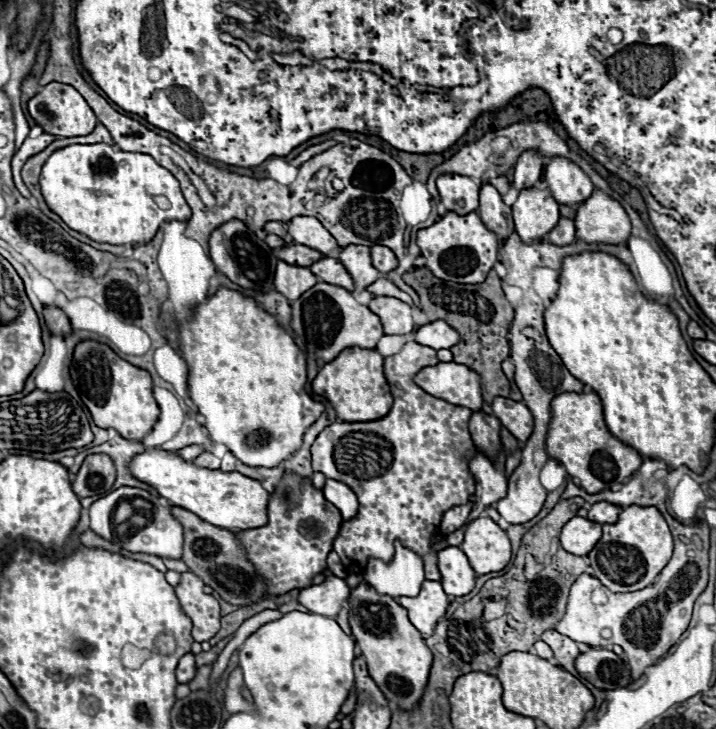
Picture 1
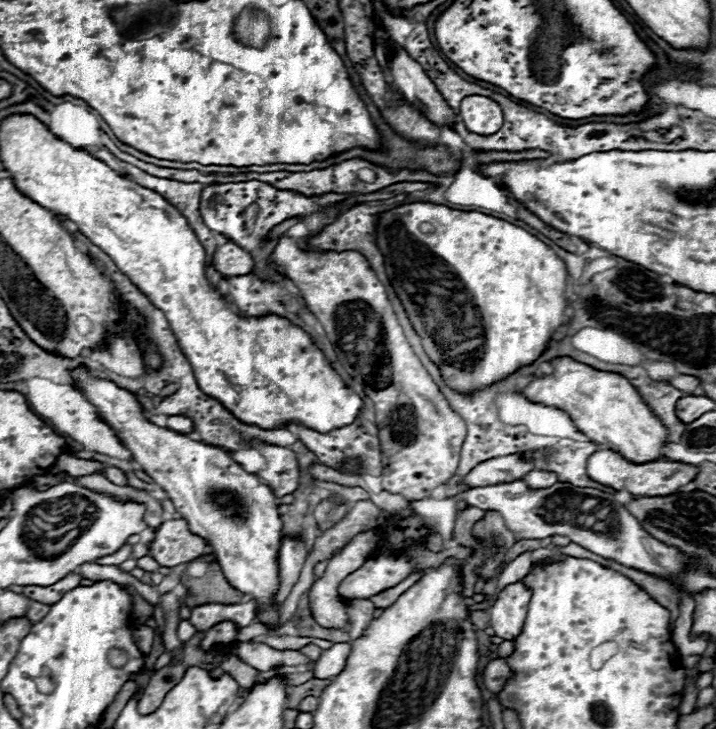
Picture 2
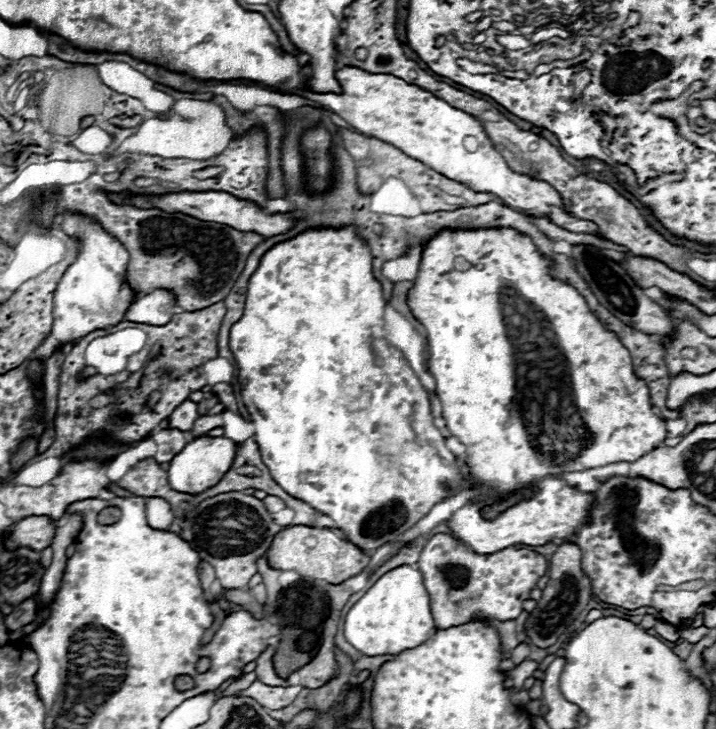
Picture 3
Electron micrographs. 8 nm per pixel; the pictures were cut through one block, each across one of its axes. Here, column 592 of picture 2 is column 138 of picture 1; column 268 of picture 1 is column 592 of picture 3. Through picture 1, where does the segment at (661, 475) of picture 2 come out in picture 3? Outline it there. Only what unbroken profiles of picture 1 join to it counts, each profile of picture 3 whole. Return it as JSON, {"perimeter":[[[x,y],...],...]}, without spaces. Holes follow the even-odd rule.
{"perimeter":[[[546,478],[546,480],[538,482],[536,486],[538,486],[538,490],[534,492],[534,496],[530,500],[520,500],[520,502],[512,504],[510,508],[500,512],[492,520],[486,520],[482,516],[482,508],[486,504],[492,504],[494,500],[482,500],[478,504],[462,506],[446,522],[450,528],[450,534],[456,540],[464,542],[476,554],[494,554],[512,544],[542,546],[554,538],[564,538],[566,534],[578,532],[582,528],[582,524],[586,524],[588,506],[590,506],[594,494],[582,494],[558,478]]]}

